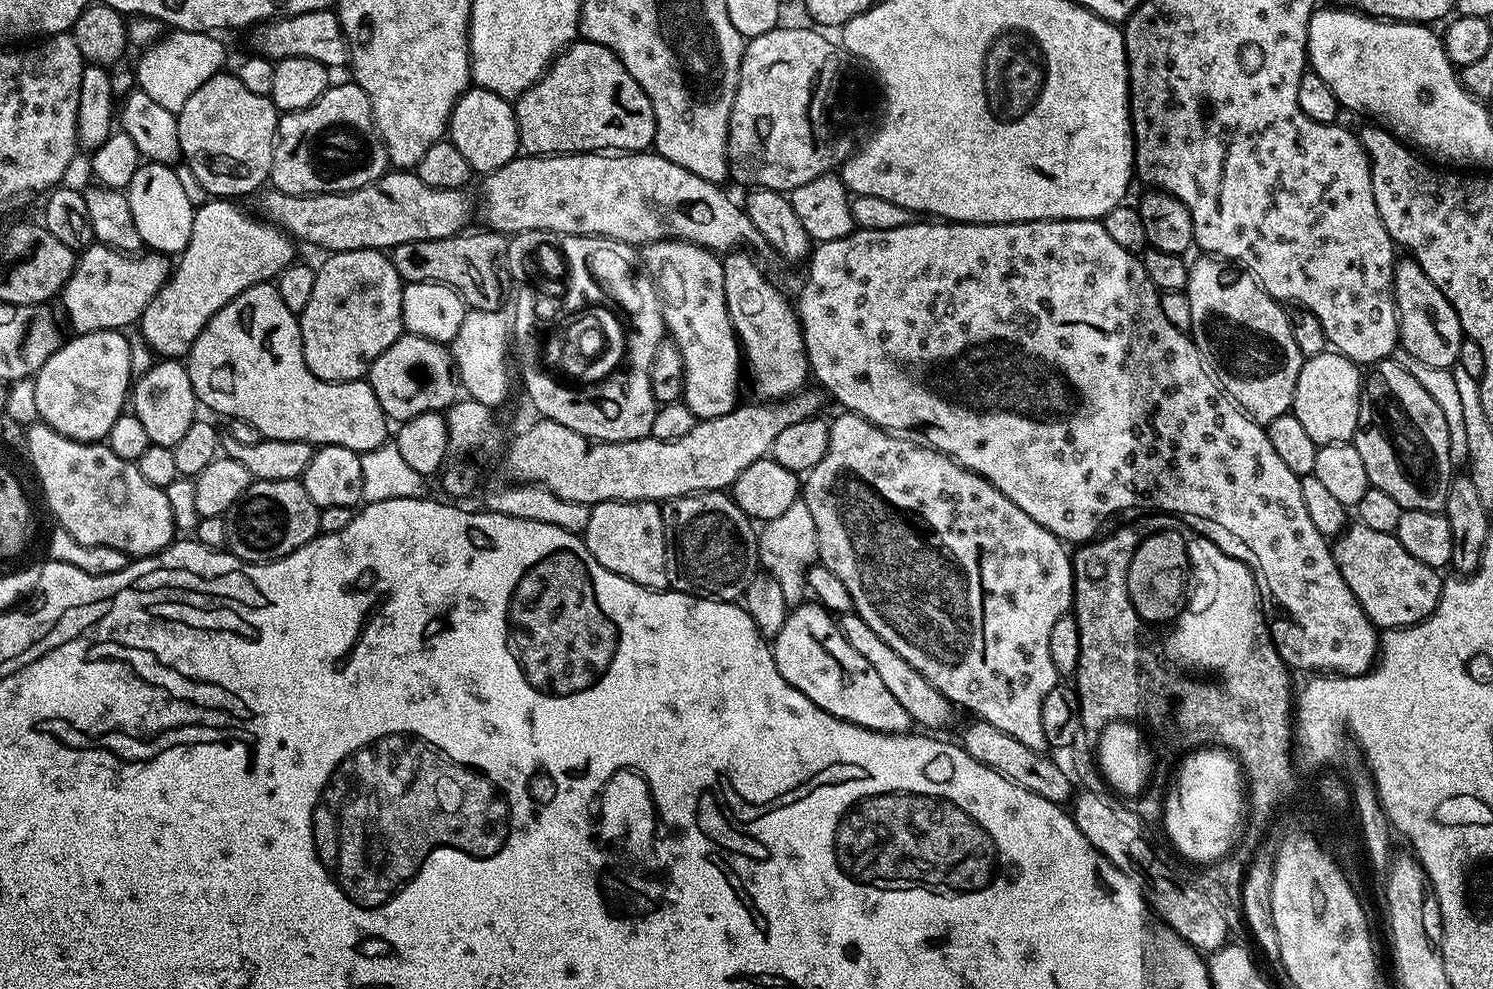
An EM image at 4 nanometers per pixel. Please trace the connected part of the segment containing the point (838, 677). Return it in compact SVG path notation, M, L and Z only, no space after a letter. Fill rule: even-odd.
M800 604L791 609L782 630L771 641L772 657L776 669L810 702L814 702L831 716L837 716L859 728L875 732L904 734L913 727L911 718L902 710L898 698L886 690L882 678L878 678L874 666L846 642L844 632L823 604Z

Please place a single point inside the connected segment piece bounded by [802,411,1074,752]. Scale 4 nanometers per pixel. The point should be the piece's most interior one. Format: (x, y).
(962, 585)

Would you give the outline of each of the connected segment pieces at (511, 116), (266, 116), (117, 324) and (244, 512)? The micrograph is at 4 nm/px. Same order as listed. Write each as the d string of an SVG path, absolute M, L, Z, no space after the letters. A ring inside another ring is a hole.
M472 86L460 95L452 108L446 136L454 146L458 146L458 151L466 157L466 162L470 162L476 174L487 174L506 166L506 162L515 160L521 151L513 101L503 100L485 88Z
M217 74L211 76L206 82L202 82L202 86L198 86L198 90L194 90L194 94L190 94L190 98L186 98L186 102L182 106L182 110L176 113L176 121L178 122L178 142L180 143L180 155L183 163L188 163L188 168L192 171L192 176L205 188L212 198L240 198L236 196L244 196L247 192L252 192L255 188L263 189L269 183L272 175L272 155L276 149L276 125L278 123L278 109L272 103L271 96L263 96L262 94L253 94L251 90L246 90L246 86L242 86L242 82L234 74Z
M94 242L79 253L76 269L58 297L77 333L128 330L131 324L133 327L172 274L173 261L163 252L148 250L145 256L123 256L120 252L123 251Z
M253 479L227 513L226 544L232 555L250 564L281 560L316 539L320 532L319 517L320 509L300 480Z

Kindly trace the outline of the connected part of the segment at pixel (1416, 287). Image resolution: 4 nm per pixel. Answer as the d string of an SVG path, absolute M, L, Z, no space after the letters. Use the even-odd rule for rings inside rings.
M1408 260L1401 264L1399 261L1394 268L1394 307L1400 321L1400 344L1414 359L1432 368L1451 369L1458 361L1460 344L1466 339L1460 319L1452 303L1432 284L1420 265Z

